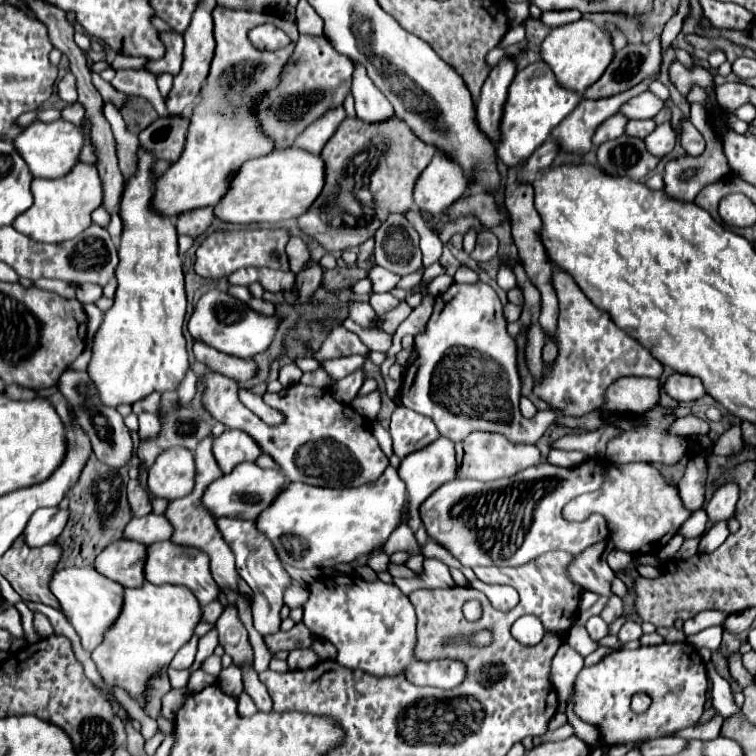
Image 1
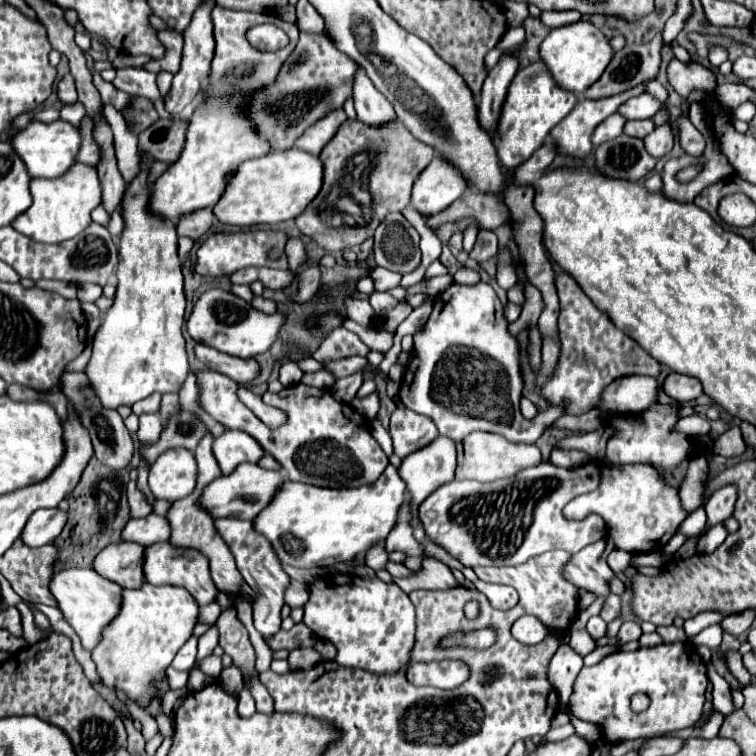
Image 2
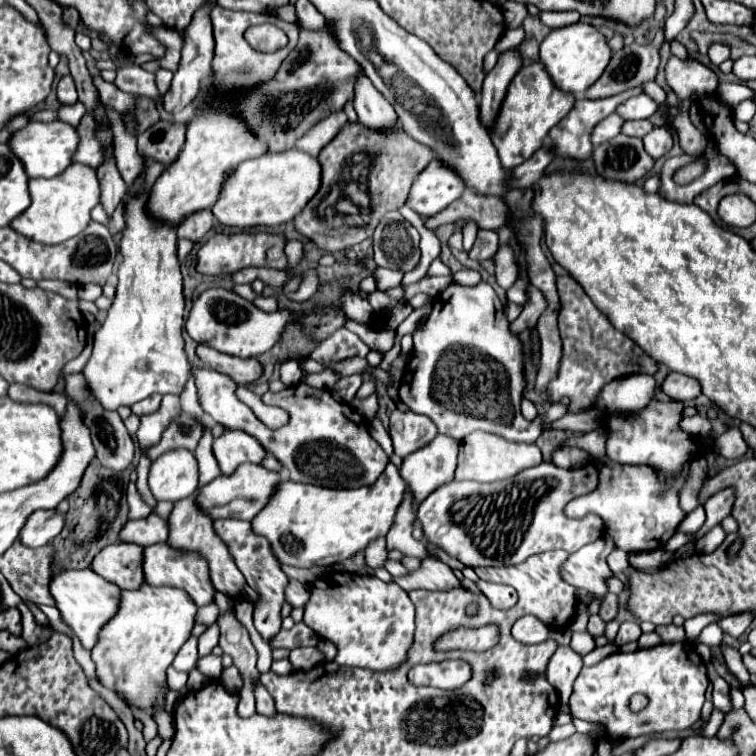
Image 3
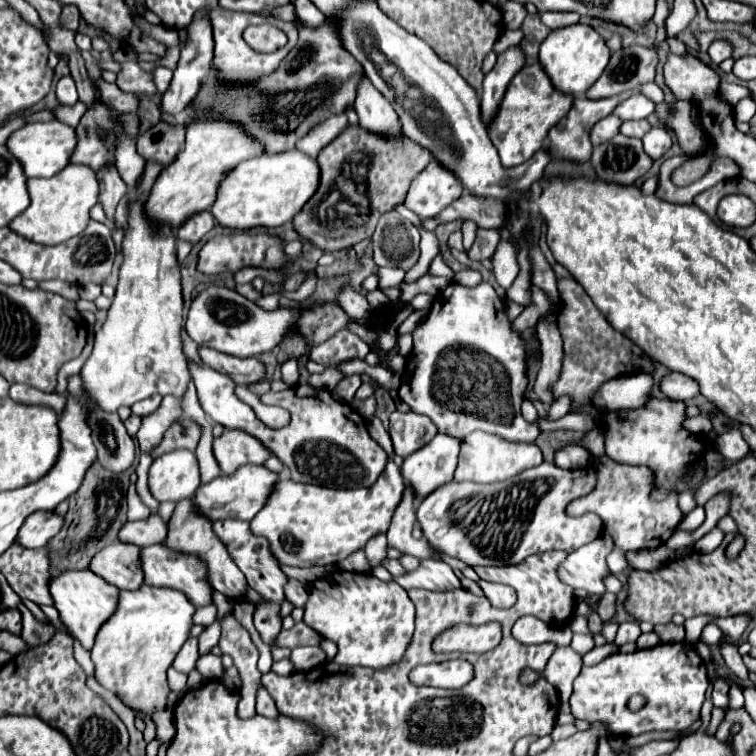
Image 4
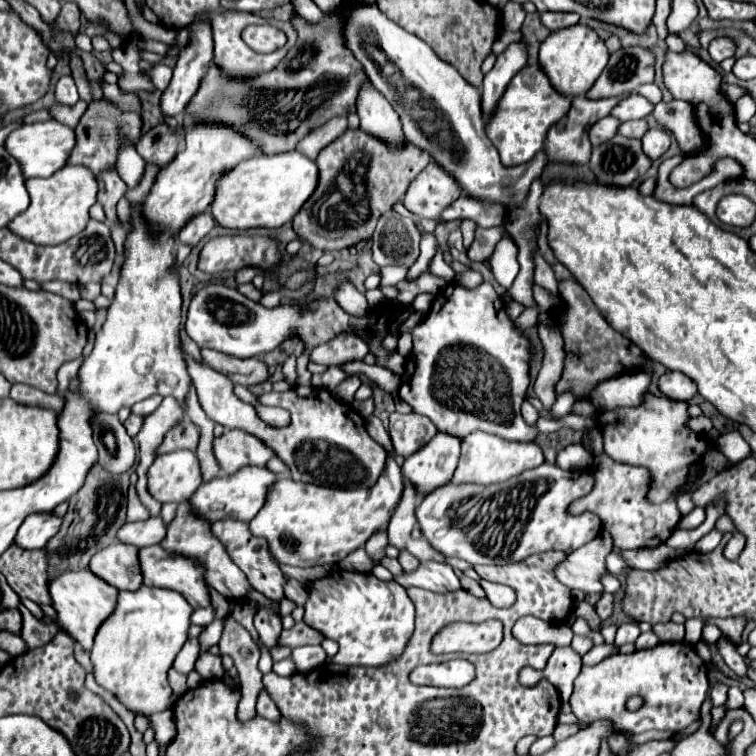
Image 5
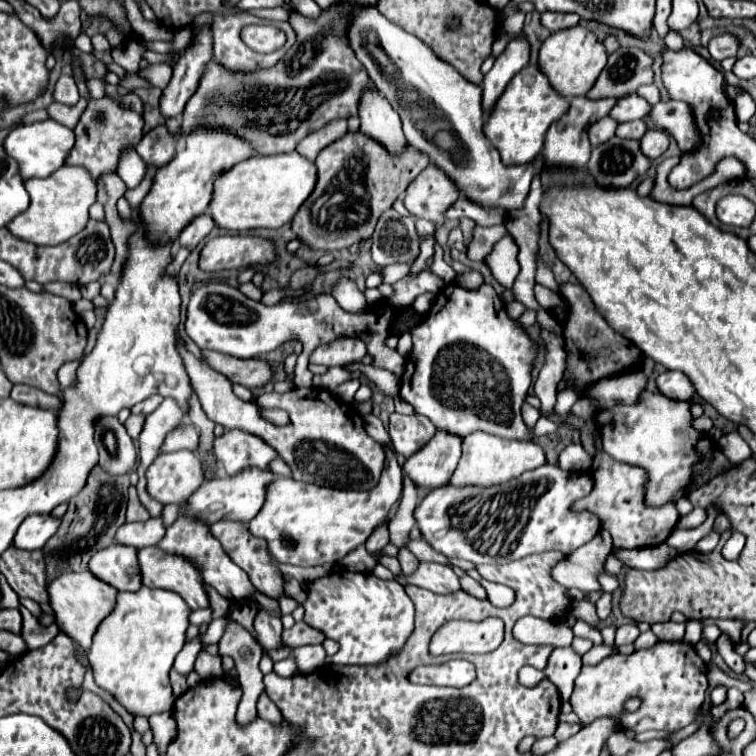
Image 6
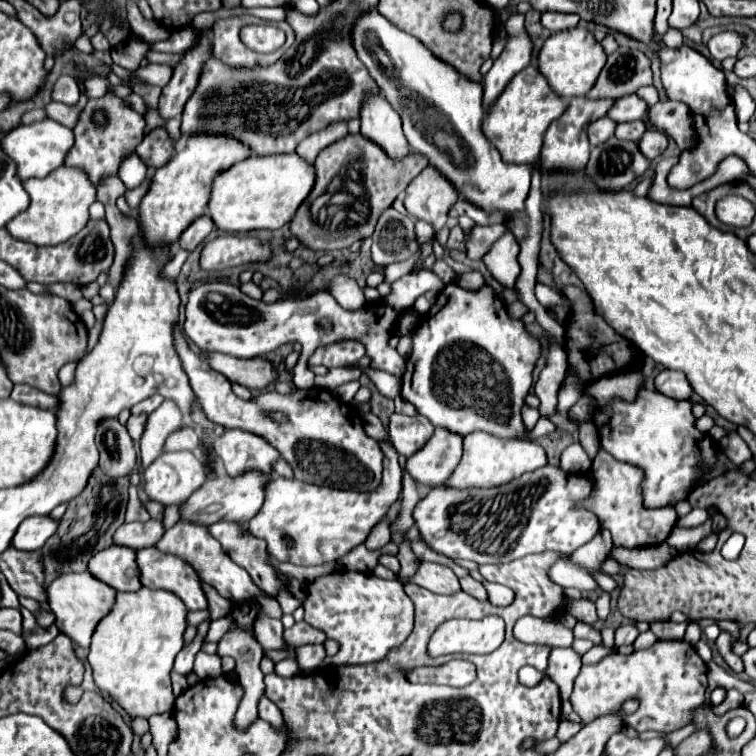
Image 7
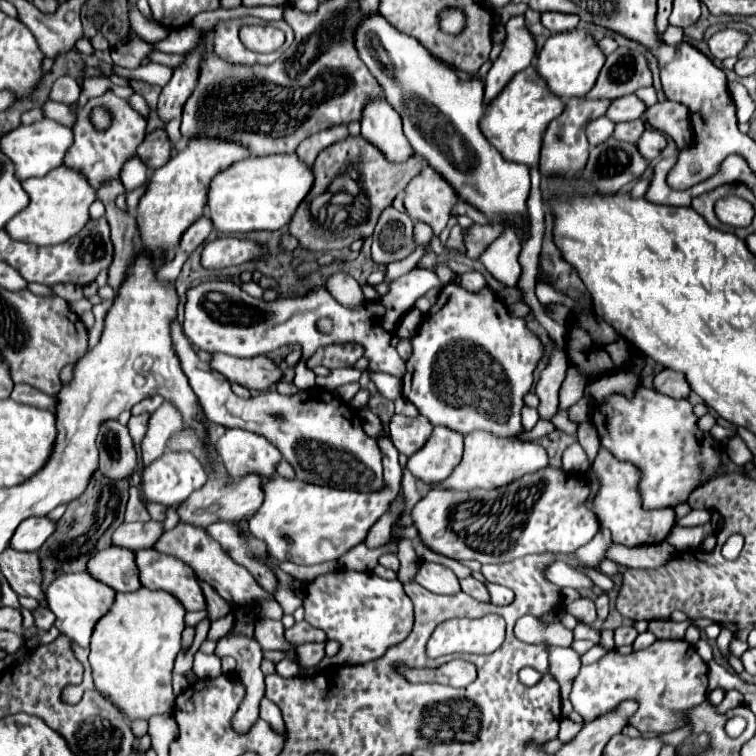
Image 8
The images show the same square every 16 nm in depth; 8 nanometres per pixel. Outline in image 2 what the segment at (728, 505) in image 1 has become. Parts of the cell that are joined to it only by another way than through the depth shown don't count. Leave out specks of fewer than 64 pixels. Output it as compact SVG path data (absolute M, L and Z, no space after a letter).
M724 486L724 488L716 490L712 494L712 498L704 504L704 508L708 512L708 526L704 528L704 532L710 526L714 526L714 524L718 524L718 522L722 522L726 518L730 518L734 504L736 504L736 486Z

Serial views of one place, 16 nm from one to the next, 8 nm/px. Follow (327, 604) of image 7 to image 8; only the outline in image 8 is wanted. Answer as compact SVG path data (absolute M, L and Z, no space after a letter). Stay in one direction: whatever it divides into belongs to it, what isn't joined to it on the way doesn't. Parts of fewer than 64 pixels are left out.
M336 570L318 576L306 586L304 610L304 620L314 628L324 630L330 640L340 642L340 652L324 657L314 668L301 668L301 676L310 676L330 666L374 662L382 658L382 650L404 642L414 622L412 600L406 596L404 588L400 590L400 582L378 578L372 572Z

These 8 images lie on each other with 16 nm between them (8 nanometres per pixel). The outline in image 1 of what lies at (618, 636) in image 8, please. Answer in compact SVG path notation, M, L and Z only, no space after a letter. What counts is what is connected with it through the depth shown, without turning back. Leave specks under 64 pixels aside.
M628 620L622 626L622 630L618 632L618 638L622 640L622 644L626 644L630 640L640 640L640 636L642 636L642 628L640 628L638 622L632 622L632 620Z

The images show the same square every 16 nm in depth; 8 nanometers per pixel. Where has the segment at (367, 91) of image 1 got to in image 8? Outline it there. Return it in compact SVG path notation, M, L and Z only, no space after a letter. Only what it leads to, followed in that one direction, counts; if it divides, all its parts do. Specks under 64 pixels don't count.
M368 100L362 116L362 136L378 146L392 162L402 162L412 156L412 146L402 132L402 120L396 110L382 100Z

